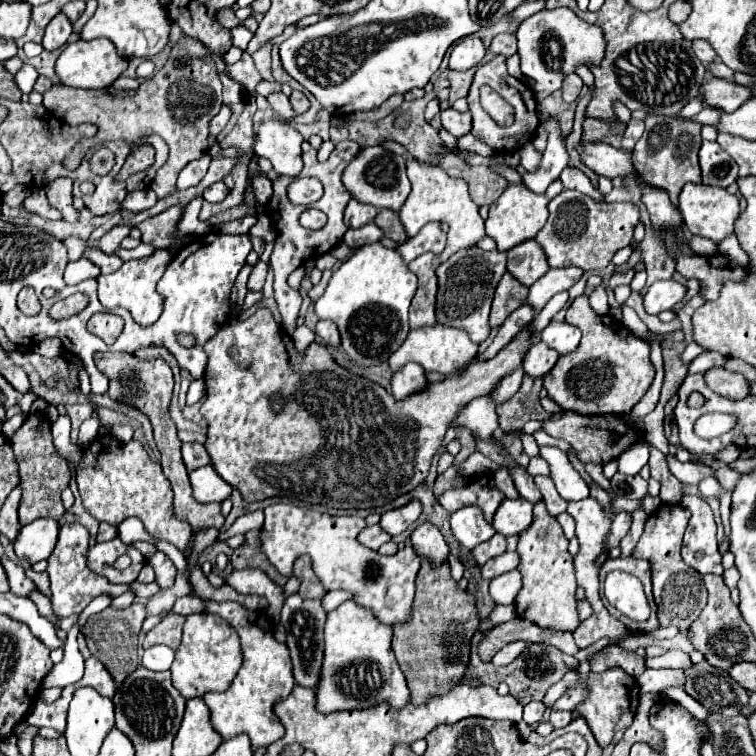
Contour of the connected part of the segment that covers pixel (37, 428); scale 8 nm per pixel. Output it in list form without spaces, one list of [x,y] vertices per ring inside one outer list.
[[[29,414],[25,424],[15,432],[11,438],[11,446],[19,464],[19,476],[21,476],[21,504],[19,504],[19,524],[25,526],[37,518],[55,518],[59,520],[65,514],[61,492],[69,486],[71,474],[67,462],[55,454],[53,442],[51,442],[51,424],[45,414]]]

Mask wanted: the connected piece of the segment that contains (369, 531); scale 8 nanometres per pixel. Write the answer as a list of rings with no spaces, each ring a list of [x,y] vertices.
[[[379,524],[369,526],[359,534],[359,542],[373,548],[373,550],[377,550],[381,544],[385,544],[389,540],[391,540],[391,536],[387,536],[387,532],[383,532],[383,528],[379,528]]]

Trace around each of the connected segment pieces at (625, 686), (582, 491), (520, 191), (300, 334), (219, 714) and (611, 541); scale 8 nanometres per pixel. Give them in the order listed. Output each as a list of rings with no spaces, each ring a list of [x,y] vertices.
[[[613,666],[601,674],[589,672],[585,680],[585,690],[587,690],[587,698],[575,710],[587,720],[599,746],[607,746],[617,730],[631,726],[639,704],[639,682],[623,668]]]
[[[541,446],[539,456],[549,464],[551,468],[551,480],[555,482],[555,488],[559,494],[571,502],[571,500],[583,500],[589,496],[587,482],[579,476],[579,472],[571,466],[567,454],[555,446]]]
[[[509,184],[503,194],[491,204],[489,208],[489,218],[485,220],[485,228],[487,228],[487,236],[493,238],[497,242],[497,250],[499,252],[507,252],[511,250],[513,246],[529,240],[529,238],[535,238],[537,232],[545,226],[547,222],[547,204],[549,204],[549,198],[545,194],[535,194],[535,192],[527,192],[527,188],[521,186],[515,186],[515,184]]]
[[[301,324],[301,326],[297,326],[297,330],[293,332],[293,342],[295,342],[295,346],[297,346],[297,350],[299,352],[303,352],[311,342],[313,342],[313,338],[315,338],[315,334],[305,326],[305,324]]]
[[[203,598],[203,604],[205,612],[219,614],[237,630],[243,650],[243,666],[237,672],[233,684],[223,694],[207,692],[203,696],[205,704],[211,710],[211,724],[221,734],[223,740],[229,740],[237,734],[247,734],[251,738],[253,748],[269,746],[285,734],[285,728],[275,716],[273,706],[275,702],[287,698],[295,686],[289,648],[273,638],[273,632],[269,628],[271,624],[265,612],[251,612],[237,602],[215,602],[209,598]]]
[[[627,512],[615,514],[615,520],[613,520],[611,530],[607,534],[607,548],[615,548],[621,542],[621,538],[627,534],[629,526],[631,526],[631,516]]]

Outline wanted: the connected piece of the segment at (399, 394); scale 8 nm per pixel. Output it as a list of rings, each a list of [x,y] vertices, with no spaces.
[[[415,362],[405,364],[405,368],[395,372],[391,378],[391,390],[397,400],[403,400],[415,392],[421,392],[427,386],[429,386],[429,380],[425,376],[425,370],[419,368],[419,364]]]

